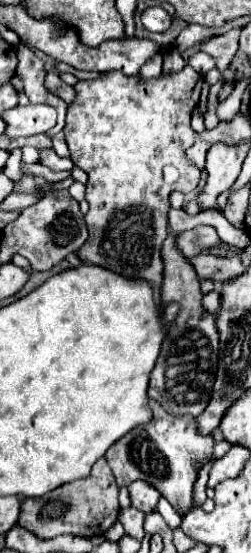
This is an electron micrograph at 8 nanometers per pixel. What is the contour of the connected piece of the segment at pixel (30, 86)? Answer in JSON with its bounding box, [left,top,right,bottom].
[17,44,67,136]

